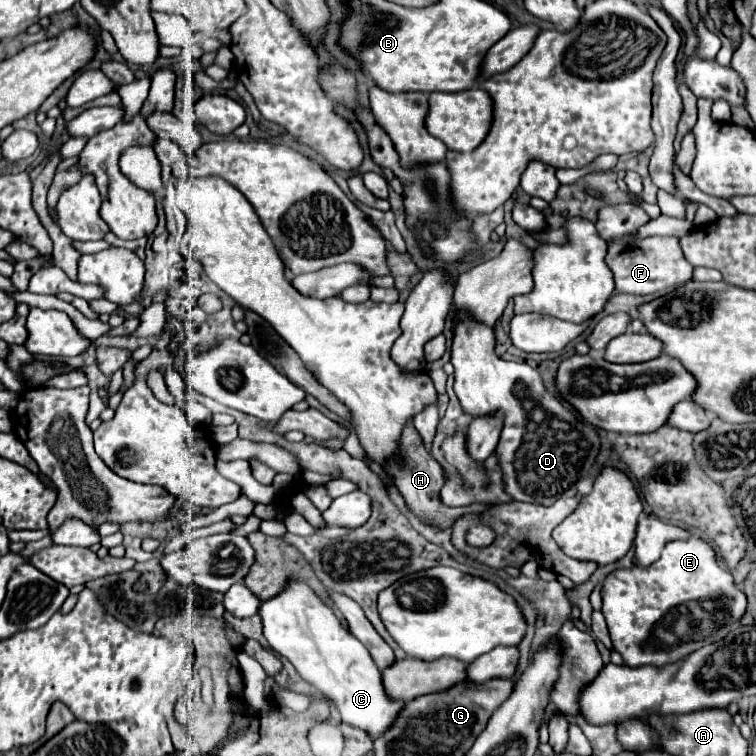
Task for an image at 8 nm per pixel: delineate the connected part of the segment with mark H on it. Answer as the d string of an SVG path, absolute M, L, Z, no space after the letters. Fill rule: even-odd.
M411 424L403 430L403 436L401 436L401 450L403 450L403 456L405 456L405 466L403 466L401 470L391 468L391 474L395 476L395 486L397 486L397 490L401 492L401 496L405 498L407 508L409 508L417 518L423 518L425 524L431 524L435 530L445 530L445 528L449 528L449 526L455 522L455 518L459 518L463 514L471 512L483 512L489 508L490 504L485 503L473 503L469 506L450 508L441 502L439 492L441 492L441 488L443 488L443 484L445 484L443 474L441 474L441 466L427 454L419 432L417 432Z

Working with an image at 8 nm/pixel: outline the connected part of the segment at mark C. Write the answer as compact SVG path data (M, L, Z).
M291 582L291 586L279 596L259 606L259 616L269 646L285 656L303 680L335 700L343 722L361 728L371 736L377 736L391 726L403 708L403 702L387 698L381 684L381 672L371 660L367 648L341 626L333 610L325 606L309 586Z

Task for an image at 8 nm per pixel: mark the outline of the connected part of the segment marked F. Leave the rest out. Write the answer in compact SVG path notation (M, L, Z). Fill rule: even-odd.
M607 204L597 214L597 232L609 246L605 262L615 276L615 290L621 294L653 294L691 280L693 266L685 260L677 236L637 238L637 230L647 222L649 216L635 204Z

